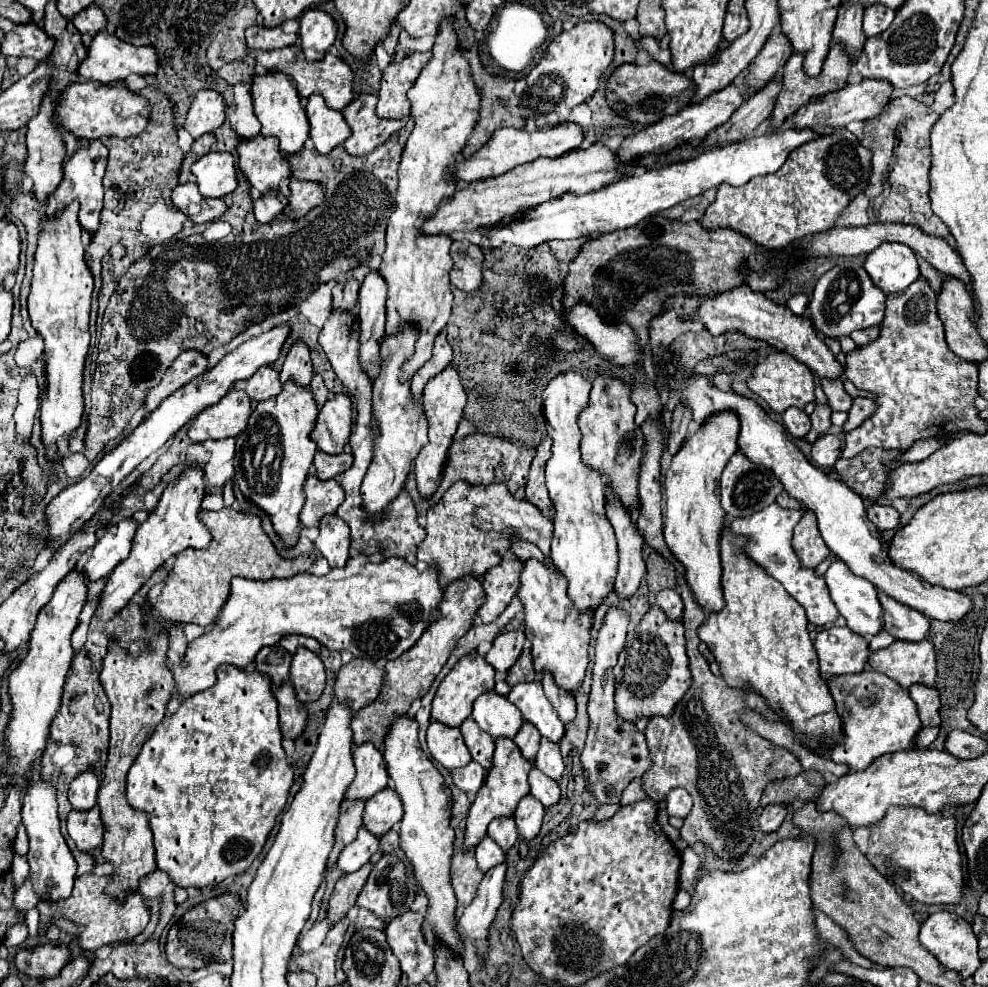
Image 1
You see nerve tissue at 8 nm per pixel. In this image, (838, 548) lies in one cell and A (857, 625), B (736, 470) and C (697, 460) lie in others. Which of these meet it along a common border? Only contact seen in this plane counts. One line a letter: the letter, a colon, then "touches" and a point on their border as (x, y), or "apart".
A: touches (869, 581)
B: touches (763, 465)
C: touches (737, 417)

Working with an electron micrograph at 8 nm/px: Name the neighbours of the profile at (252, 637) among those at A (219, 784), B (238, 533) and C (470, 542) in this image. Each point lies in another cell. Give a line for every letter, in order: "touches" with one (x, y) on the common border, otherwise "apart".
A: touches (215, 680)
B: touches (254, 579)
C: touches (439, 575)

